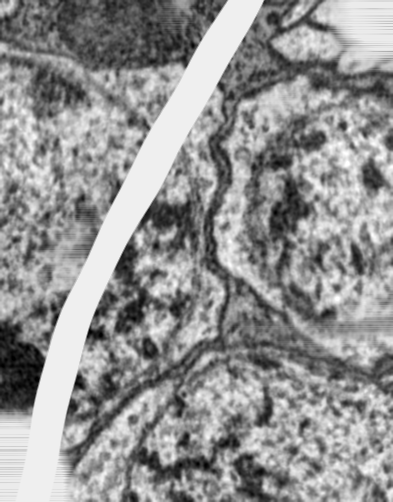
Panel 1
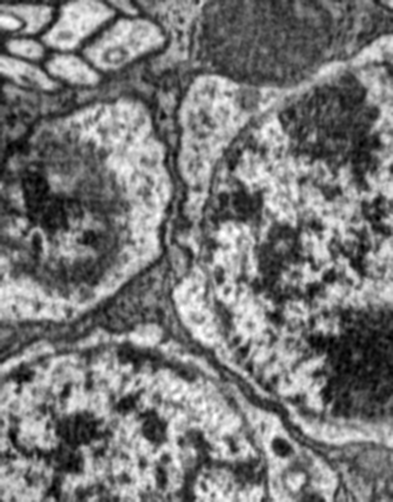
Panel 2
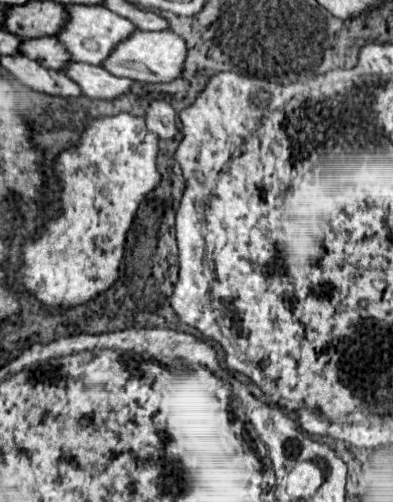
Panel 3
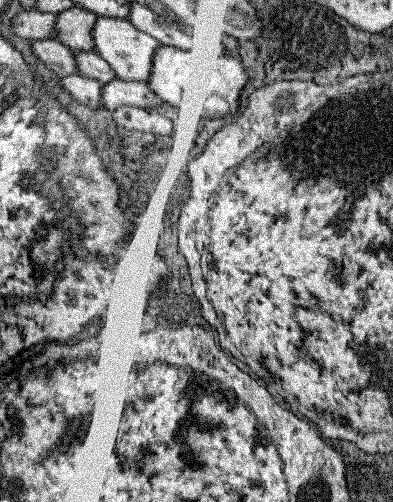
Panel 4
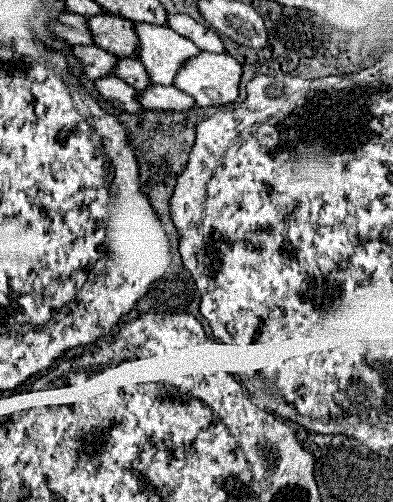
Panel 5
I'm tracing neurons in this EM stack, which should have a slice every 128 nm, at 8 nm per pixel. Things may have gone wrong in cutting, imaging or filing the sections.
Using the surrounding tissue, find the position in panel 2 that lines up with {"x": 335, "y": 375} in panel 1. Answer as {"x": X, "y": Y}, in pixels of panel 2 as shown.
{"x": 77, "y": 358}

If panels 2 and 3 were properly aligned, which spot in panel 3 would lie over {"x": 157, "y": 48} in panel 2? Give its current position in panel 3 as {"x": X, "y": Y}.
{"x": 157, "y": 55}

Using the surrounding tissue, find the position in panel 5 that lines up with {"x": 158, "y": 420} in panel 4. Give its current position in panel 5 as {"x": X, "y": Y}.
{"x": 152, "y": 432}

